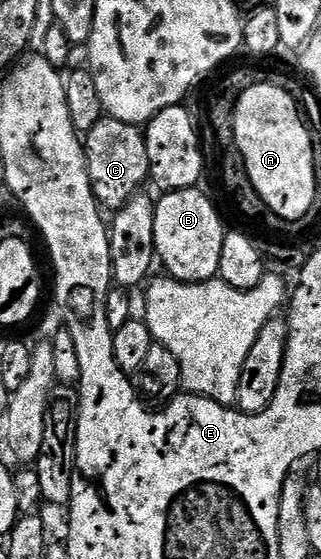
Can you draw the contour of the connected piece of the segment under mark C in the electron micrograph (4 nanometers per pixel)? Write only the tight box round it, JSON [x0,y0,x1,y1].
[83,116,150,212]

